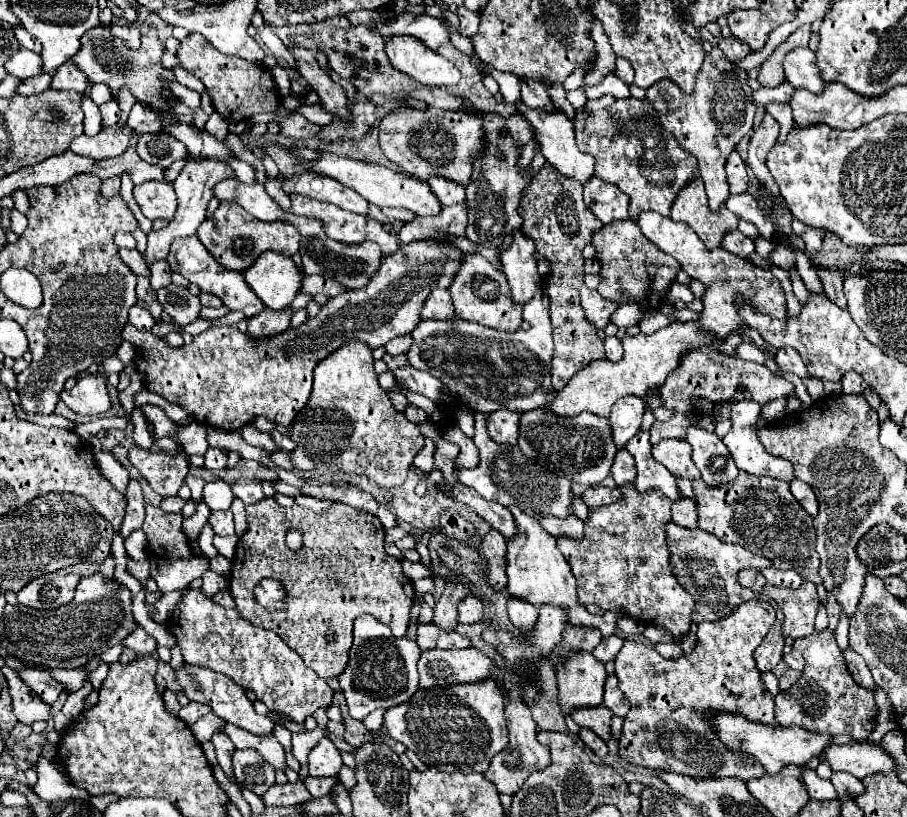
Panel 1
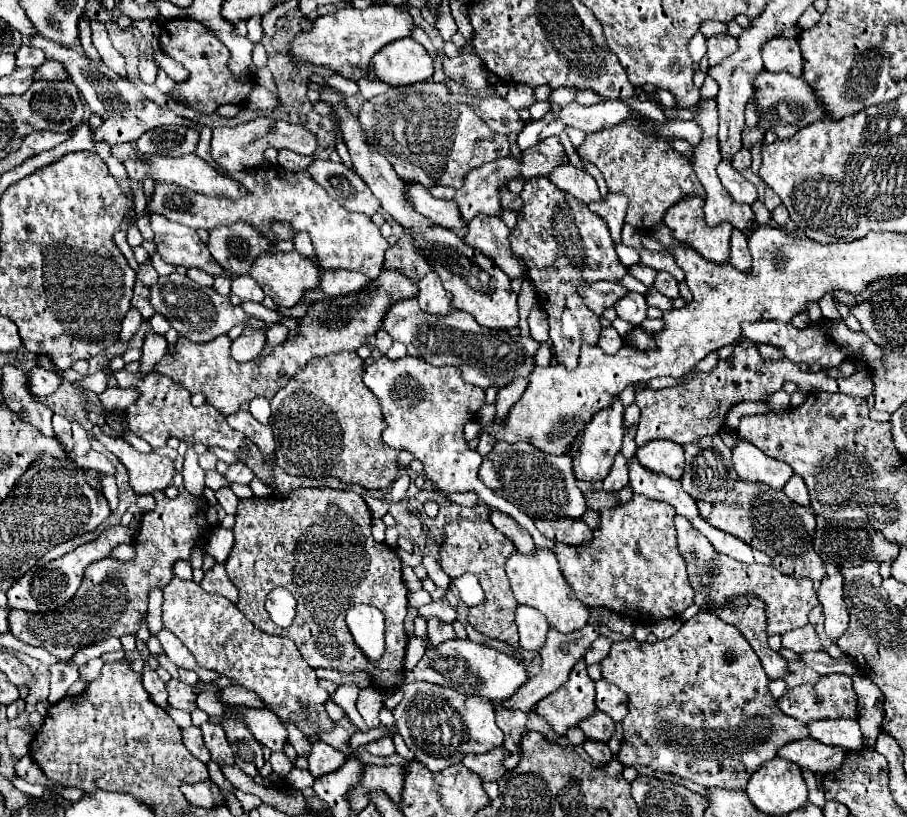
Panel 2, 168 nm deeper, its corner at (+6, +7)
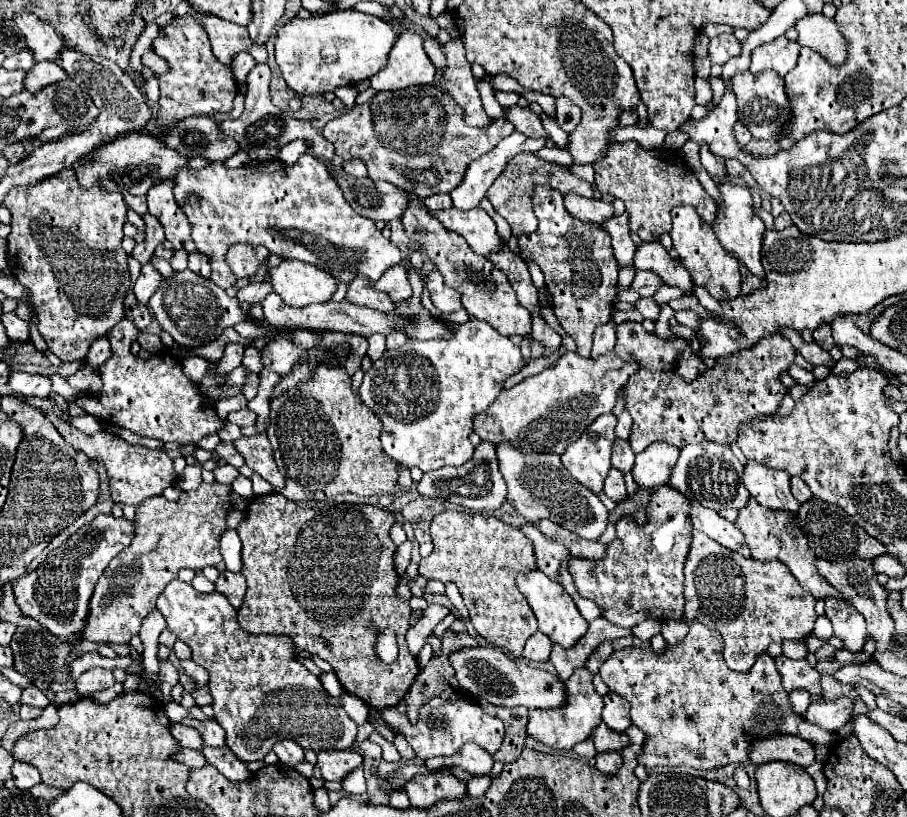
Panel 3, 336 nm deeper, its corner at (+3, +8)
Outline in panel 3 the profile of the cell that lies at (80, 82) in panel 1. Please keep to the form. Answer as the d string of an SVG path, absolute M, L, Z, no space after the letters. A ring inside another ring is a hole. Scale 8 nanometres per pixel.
M44 62L34 64L32 70L24 78L24 88L32 94L36 94L40 88L46 88L48 84L56 84L60 80L68 78L68 74L56 64L56 62Z

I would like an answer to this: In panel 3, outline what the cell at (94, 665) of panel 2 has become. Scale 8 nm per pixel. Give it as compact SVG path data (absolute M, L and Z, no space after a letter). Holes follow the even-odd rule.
M92 668L88 672L84 672L78 680L76 680L76 690L80 694L92 694L92 692L100 692L106 690L114 684L114 674L112 670L104 670L104 668Z

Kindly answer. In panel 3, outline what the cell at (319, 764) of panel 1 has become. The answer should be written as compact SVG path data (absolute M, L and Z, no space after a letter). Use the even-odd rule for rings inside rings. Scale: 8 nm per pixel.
M324 750L318 752L318 768L324 780L344 780L344 776L362 764L362 754L354 750Z

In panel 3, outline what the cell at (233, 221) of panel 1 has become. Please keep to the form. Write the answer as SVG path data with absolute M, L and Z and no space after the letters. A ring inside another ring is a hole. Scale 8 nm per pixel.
M234 244L228 254L226 262L236 274L236 278L254 278L260 264L268 260L268 250L264 246L248 246L248 244Z

